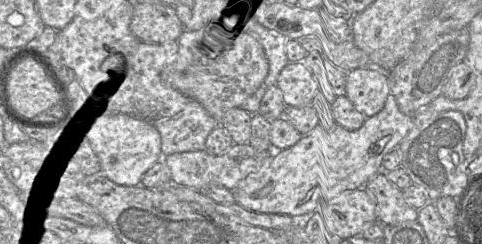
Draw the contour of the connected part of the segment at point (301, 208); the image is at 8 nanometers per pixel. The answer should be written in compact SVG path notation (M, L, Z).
M390 94L383 109L368 117L362 127L349 131L339 125L325 129L321 124L315 127L292 147L272 150L267 164L258 172L249 175L234 192L234 201L243 208L257 213L288 215L305 219L318 211L320 197L332 199L340 197L345 191L364 187L376 174L382 171L382 160L390 151L396 149L413 126L412 116L399 110L396 99Z

